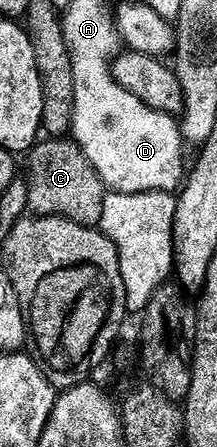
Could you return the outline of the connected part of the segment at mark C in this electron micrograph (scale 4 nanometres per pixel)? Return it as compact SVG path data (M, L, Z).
M44 139L31 150L32 174L28 177L29 214L38 217L64 217L68 221L92 223L102 204L100 176L92 170L80 146L72 139Z

